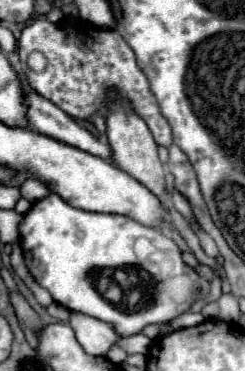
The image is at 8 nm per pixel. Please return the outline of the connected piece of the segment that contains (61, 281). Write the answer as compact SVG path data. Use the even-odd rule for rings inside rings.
M56 193L36 201L24 215L24 221L20 223L20 245L28 271L50 291L56 303L70 311L106 321L120 337L136 335L152 323L168 323L186 313L192 303L202 297L198 283L194 283L198 281L198 273L182 261L182 253L172 239L124 215L76 209ZM126 265L148 271L156 281L154 301L134 313L124 313L106 301L92 279L96 269L118 269Z

